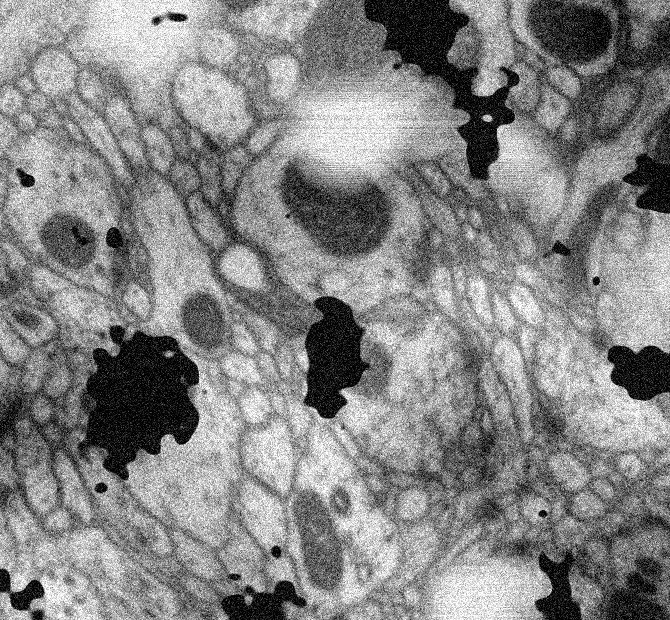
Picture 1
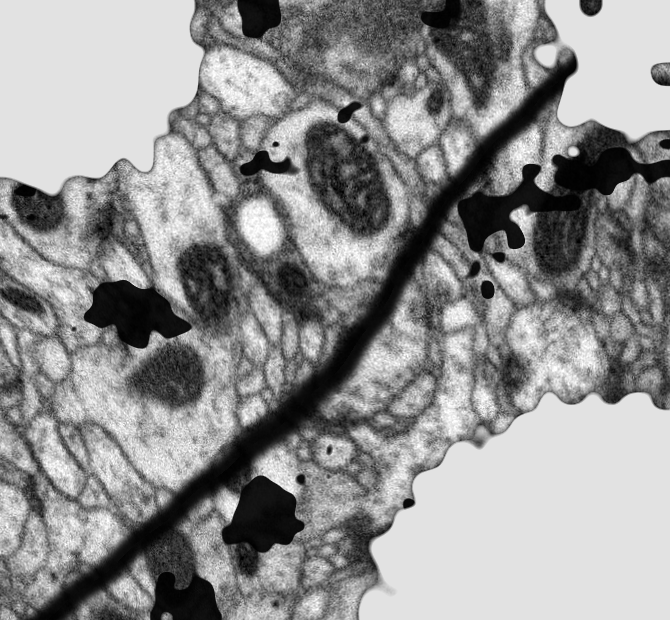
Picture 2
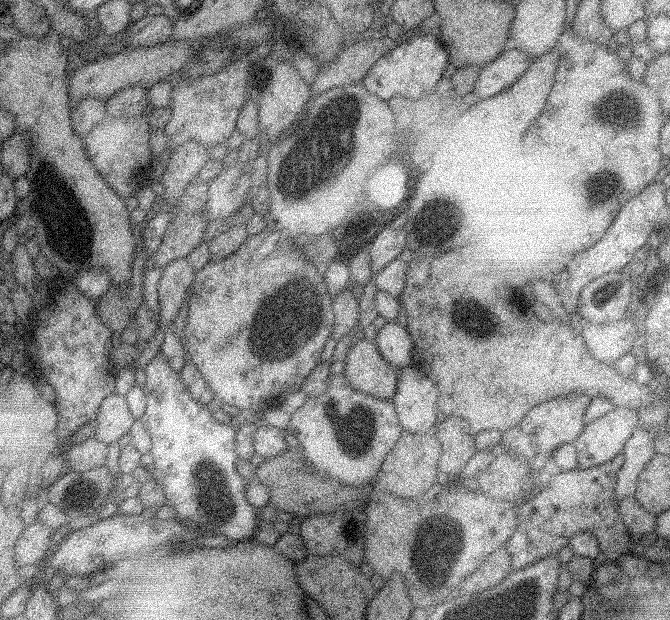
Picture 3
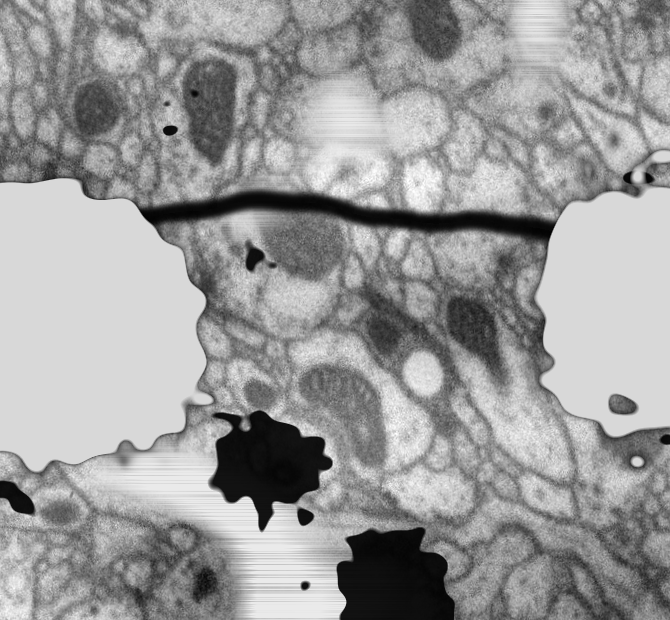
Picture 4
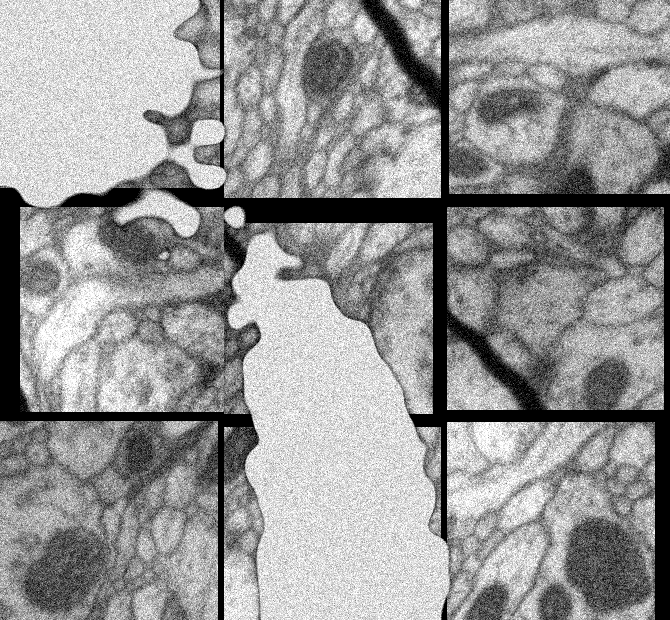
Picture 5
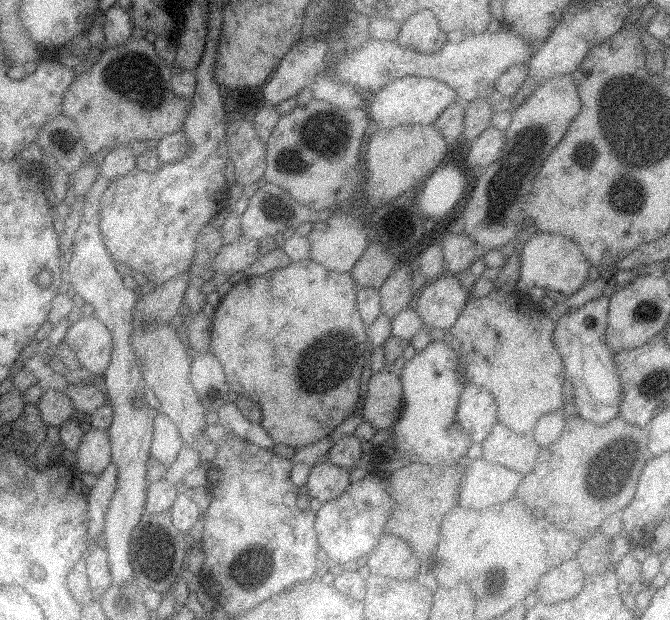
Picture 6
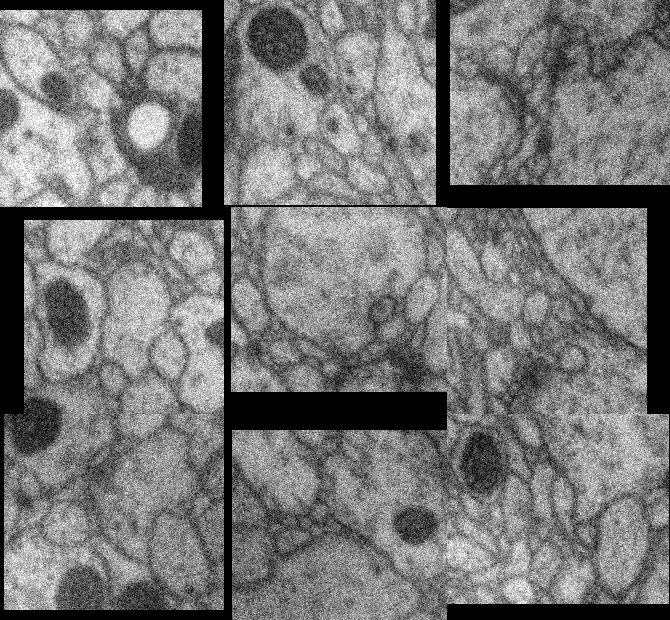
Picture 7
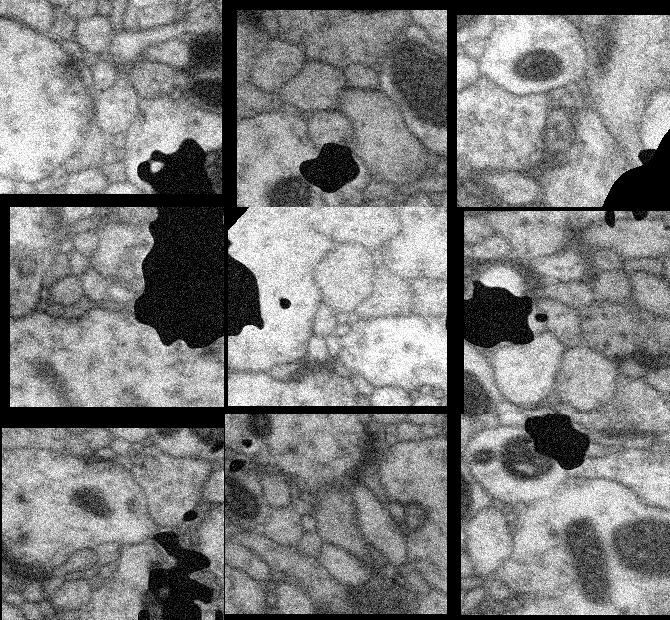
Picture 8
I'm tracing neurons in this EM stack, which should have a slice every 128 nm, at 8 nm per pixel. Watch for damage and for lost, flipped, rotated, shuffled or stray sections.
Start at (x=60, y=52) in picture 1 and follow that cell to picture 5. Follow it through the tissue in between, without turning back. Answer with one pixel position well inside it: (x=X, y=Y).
(x=634, y=445)

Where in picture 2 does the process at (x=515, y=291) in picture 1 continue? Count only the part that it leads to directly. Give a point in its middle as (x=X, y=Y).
(x=515, y=285)

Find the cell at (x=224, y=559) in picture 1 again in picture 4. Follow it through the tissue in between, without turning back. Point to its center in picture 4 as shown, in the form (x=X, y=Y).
(x=470, y=136)

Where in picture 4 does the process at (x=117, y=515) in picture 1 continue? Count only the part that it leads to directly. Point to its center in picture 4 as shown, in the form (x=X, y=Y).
(x=578, y=181)

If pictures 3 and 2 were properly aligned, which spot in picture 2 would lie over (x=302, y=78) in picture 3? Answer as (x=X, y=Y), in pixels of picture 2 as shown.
(x=371, y=110)

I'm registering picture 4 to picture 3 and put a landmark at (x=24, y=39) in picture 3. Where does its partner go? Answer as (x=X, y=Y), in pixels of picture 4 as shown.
(x=49, y=544)

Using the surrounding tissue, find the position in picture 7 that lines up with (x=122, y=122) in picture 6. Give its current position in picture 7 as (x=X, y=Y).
(x=486, y=25)

